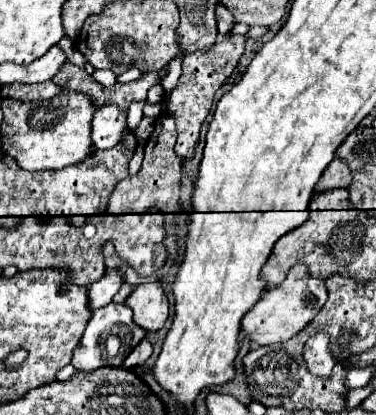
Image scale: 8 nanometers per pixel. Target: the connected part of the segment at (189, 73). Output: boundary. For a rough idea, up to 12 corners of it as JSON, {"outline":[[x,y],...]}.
{"outline":[[219,36],[183,58],[165,98],[175,154],[195,156],[215,92],[245,52],[245,36]]}

